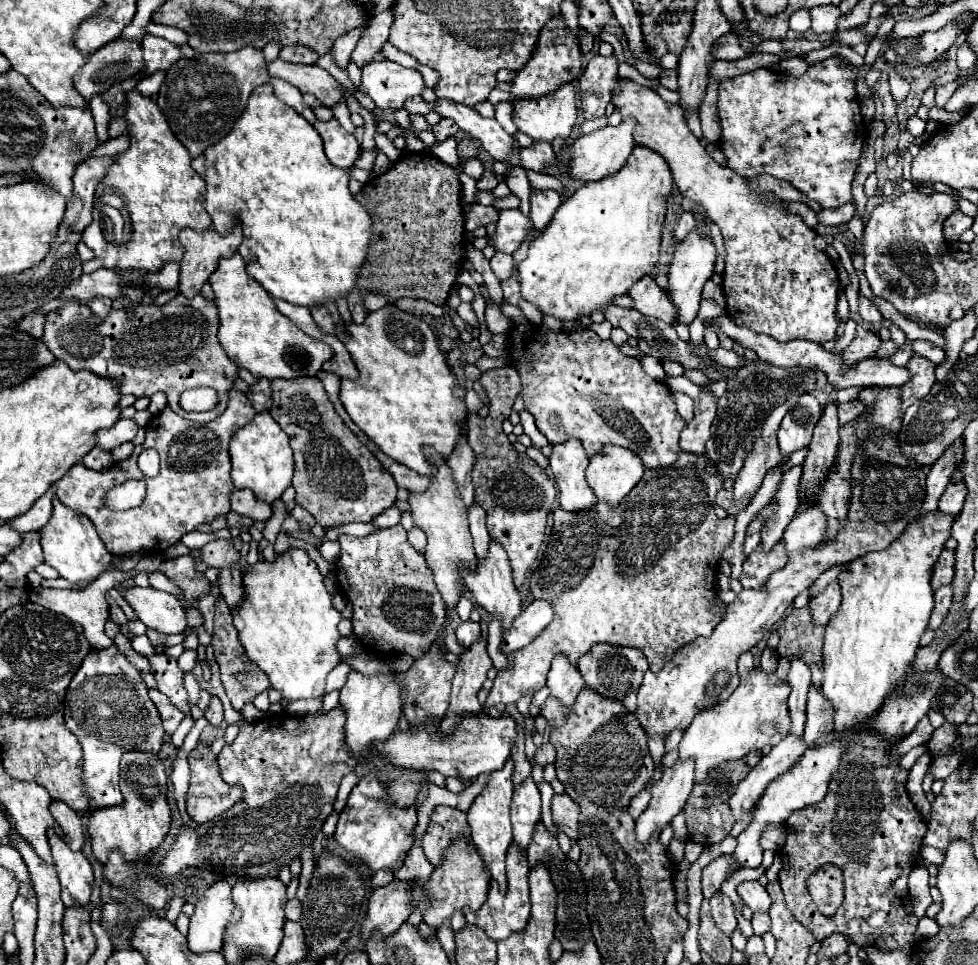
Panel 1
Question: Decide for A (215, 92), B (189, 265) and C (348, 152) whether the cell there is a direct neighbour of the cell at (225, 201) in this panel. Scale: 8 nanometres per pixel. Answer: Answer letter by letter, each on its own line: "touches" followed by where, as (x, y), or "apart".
A: touches (237, 117)
B: touches (229, 232)
C: touches (324, 150)

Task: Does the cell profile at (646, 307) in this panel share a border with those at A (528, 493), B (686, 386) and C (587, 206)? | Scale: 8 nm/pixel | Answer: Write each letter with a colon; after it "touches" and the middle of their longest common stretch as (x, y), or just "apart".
A: apart
B: apart
C: touches (637, 280)

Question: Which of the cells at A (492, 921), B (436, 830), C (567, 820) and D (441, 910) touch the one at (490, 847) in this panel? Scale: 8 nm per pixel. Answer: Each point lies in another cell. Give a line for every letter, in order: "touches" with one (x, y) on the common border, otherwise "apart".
A: touches (505, 873)
B: touches (468, 825)
C: apart
D: touches (480, 858)

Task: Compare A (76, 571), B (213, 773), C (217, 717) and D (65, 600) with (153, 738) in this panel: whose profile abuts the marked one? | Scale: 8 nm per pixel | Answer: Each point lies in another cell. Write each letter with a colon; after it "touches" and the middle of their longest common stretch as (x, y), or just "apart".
A: apart
B: apart
C: apart
D: touches (102, 647)

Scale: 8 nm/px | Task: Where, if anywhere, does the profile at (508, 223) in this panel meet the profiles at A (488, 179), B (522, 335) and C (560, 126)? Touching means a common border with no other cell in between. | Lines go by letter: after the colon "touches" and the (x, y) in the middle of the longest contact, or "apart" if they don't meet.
A: apart
B: apart
C: apart

